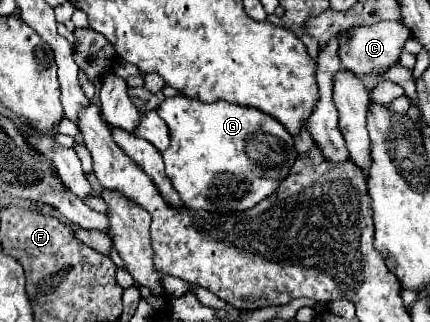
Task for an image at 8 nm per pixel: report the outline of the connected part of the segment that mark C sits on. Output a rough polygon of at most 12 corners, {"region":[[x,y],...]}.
{"region":[[397,21],[337,35],[341,65],[357,75],[399,61],[411,29]]}

